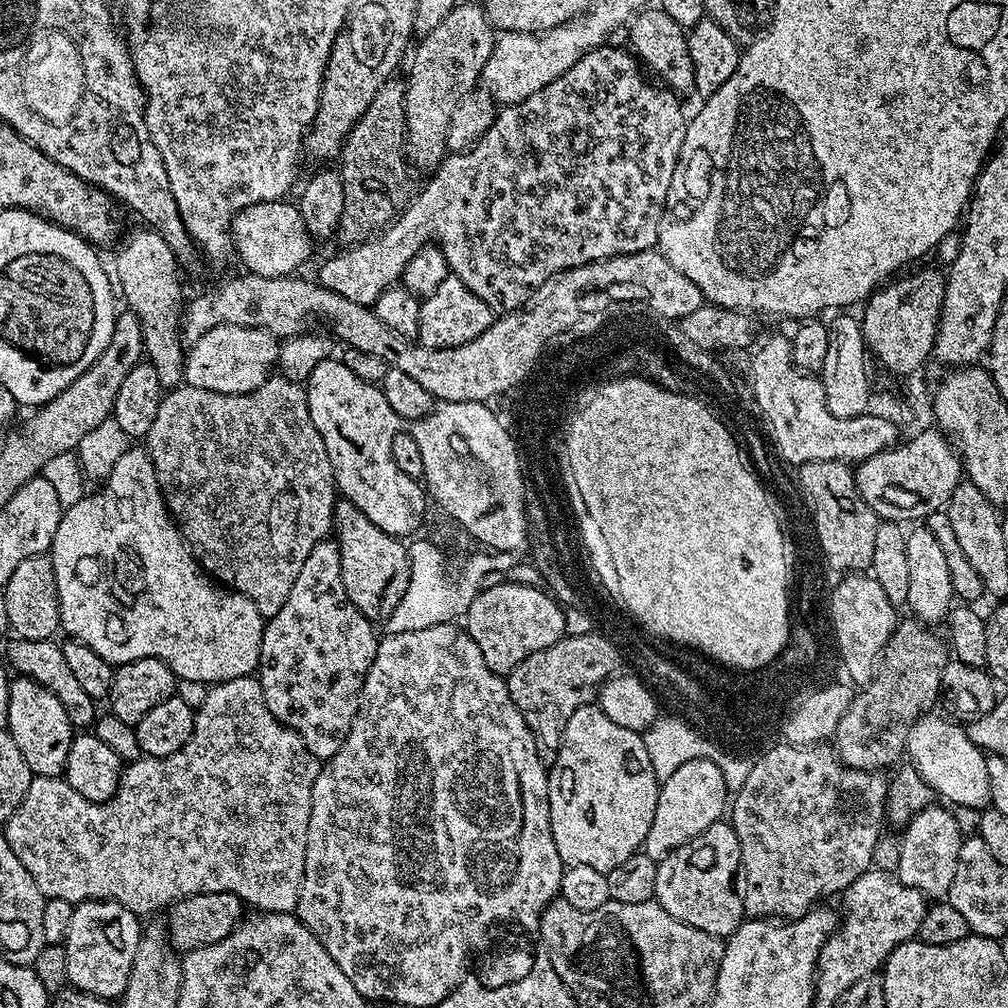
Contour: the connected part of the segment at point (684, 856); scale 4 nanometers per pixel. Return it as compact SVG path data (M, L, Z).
M731 823L712 824L693 840L680 844L657 863L655 901L670 915L706 934L727 938L735 932L744 916L744 905L738 895L740 847L738 834Z

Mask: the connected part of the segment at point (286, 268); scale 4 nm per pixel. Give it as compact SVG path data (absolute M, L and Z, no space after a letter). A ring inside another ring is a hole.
M279 198L263 204L252 204L249 208L239 209L235 213L236 217L235 215L231 217L230 240L233 245L236 243L236 252L249 273L268 277L291 277L296 272L295 268L308 256L310 237L300 217L299 207L295 203L283 202L284 200Z

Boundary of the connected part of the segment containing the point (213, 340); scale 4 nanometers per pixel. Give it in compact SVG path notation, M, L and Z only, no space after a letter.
M222 324L205 332L193 343L185 361L184 380L189 387L215 393L252 393L273 373L281 343L267 327Z

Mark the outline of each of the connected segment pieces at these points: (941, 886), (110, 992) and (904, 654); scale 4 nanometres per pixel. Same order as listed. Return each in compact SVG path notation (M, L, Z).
M929 806L917 812L904 829L904 841L900 844L900 857L896 860L894 875L901 884L913 888L932 902L945 899L954 882L954 870L958 866L958 850L962 833L946 807Z
M83 900L75 905L62 941L68 984L75 991L102 1000L112 1002L123 997L134 966L134 954L140 945L140 920L137 913L113 900Z
M915 618L907 619L897 623L874 678L853 695L852 704L844 715L842 736L845 740L838 747L838 755L850 768L874 772L890 767L900 755L905 755L912 727L925 719L936 700L938 704L941 699L945 645L944 648L940 645L931 627Z

